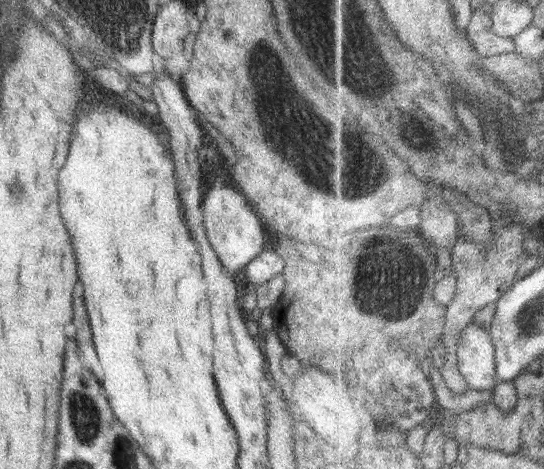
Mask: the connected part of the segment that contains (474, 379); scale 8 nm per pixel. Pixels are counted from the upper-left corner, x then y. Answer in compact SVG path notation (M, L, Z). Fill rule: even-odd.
M481 323L469 324L461 334L459 368L471 389L492 390L499 383L497 349L489 331Z

